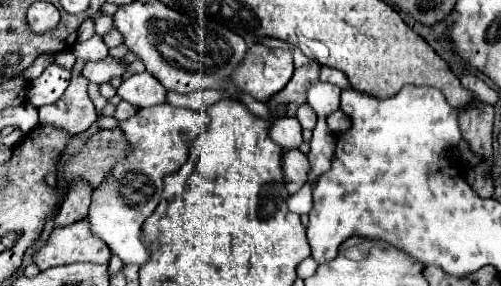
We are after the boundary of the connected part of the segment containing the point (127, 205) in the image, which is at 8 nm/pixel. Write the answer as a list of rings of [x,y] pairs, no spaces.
[[[169,103],[141,109],[139,115],[121,123],[121,131],[131,143],[133,153],[119,161],[115,171],[107,181],[103,181],[95,193],[89,207],[91,231],[107,243],[107,247],[121,257],[123,263],[143,265],[151,251],[143,243],[143,223],[157,209],[163,191],[163,177],[177,173],[187,161],[189,143],[201,135],[209,117],[201,111],[173,107]]]

